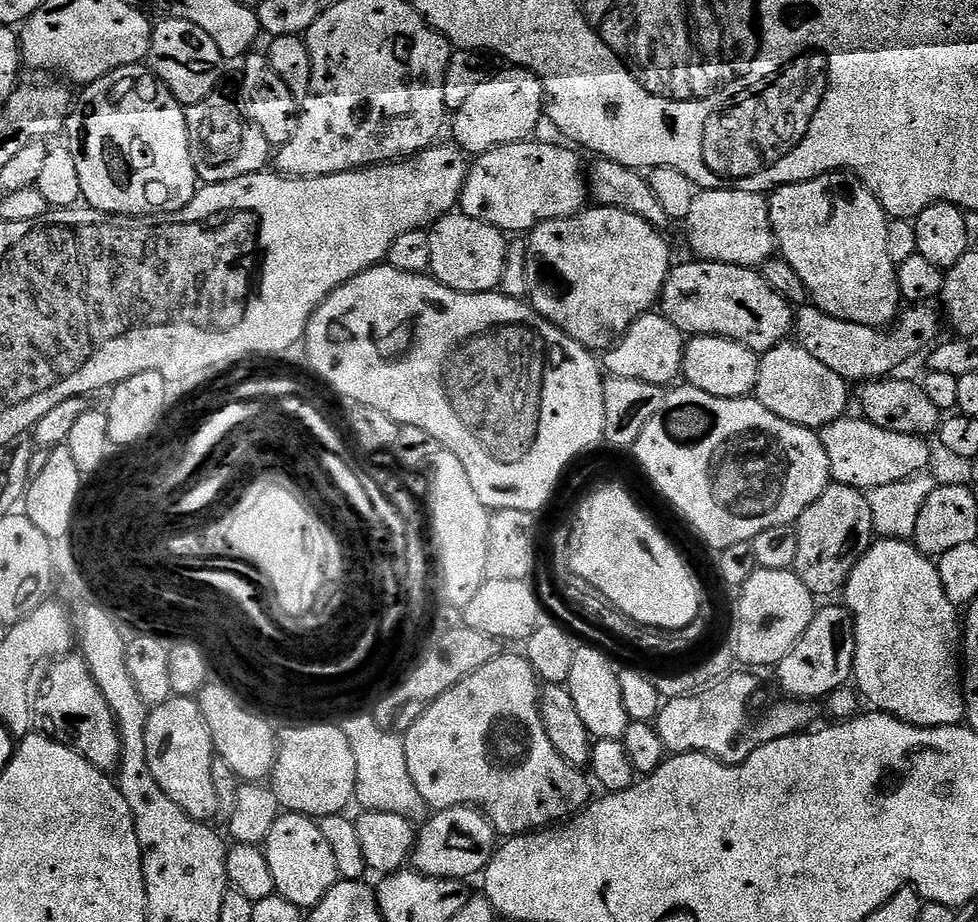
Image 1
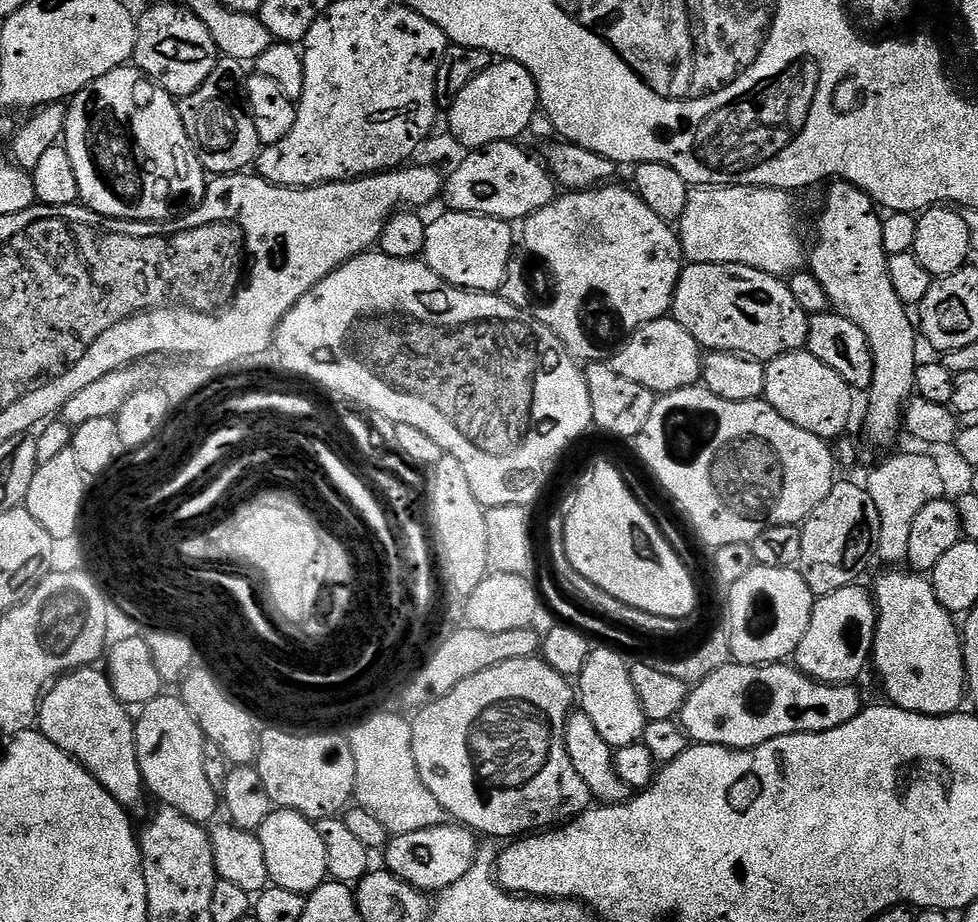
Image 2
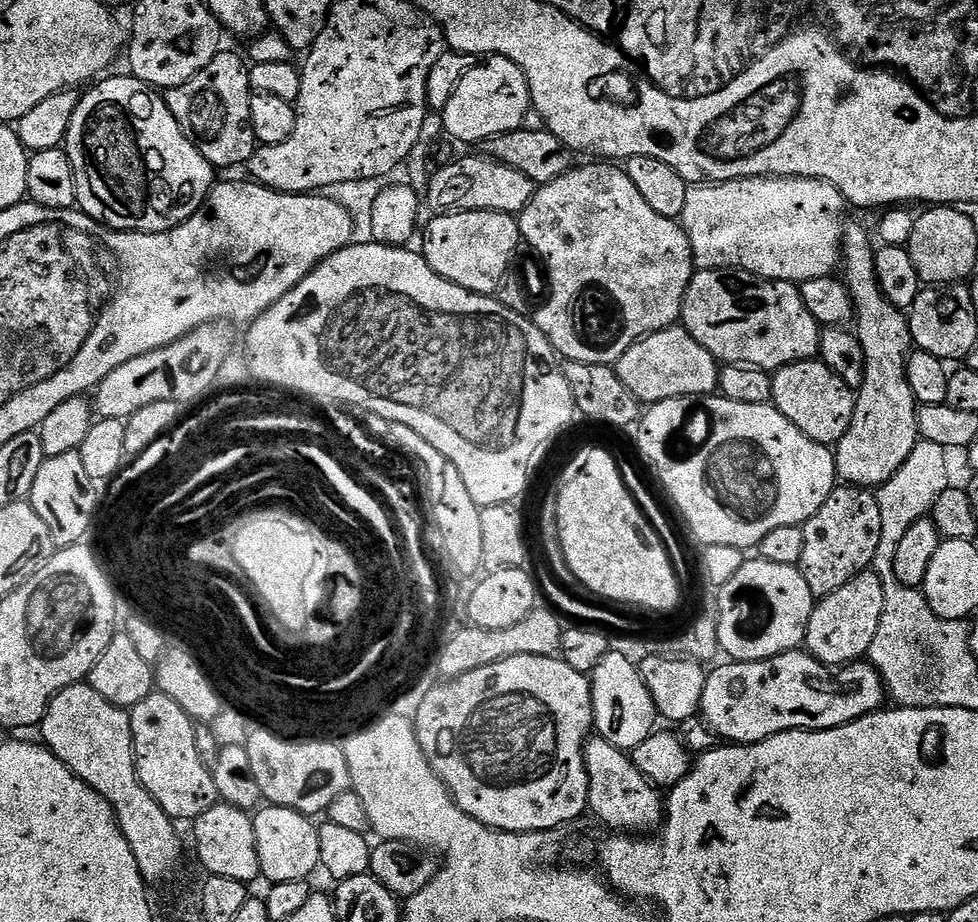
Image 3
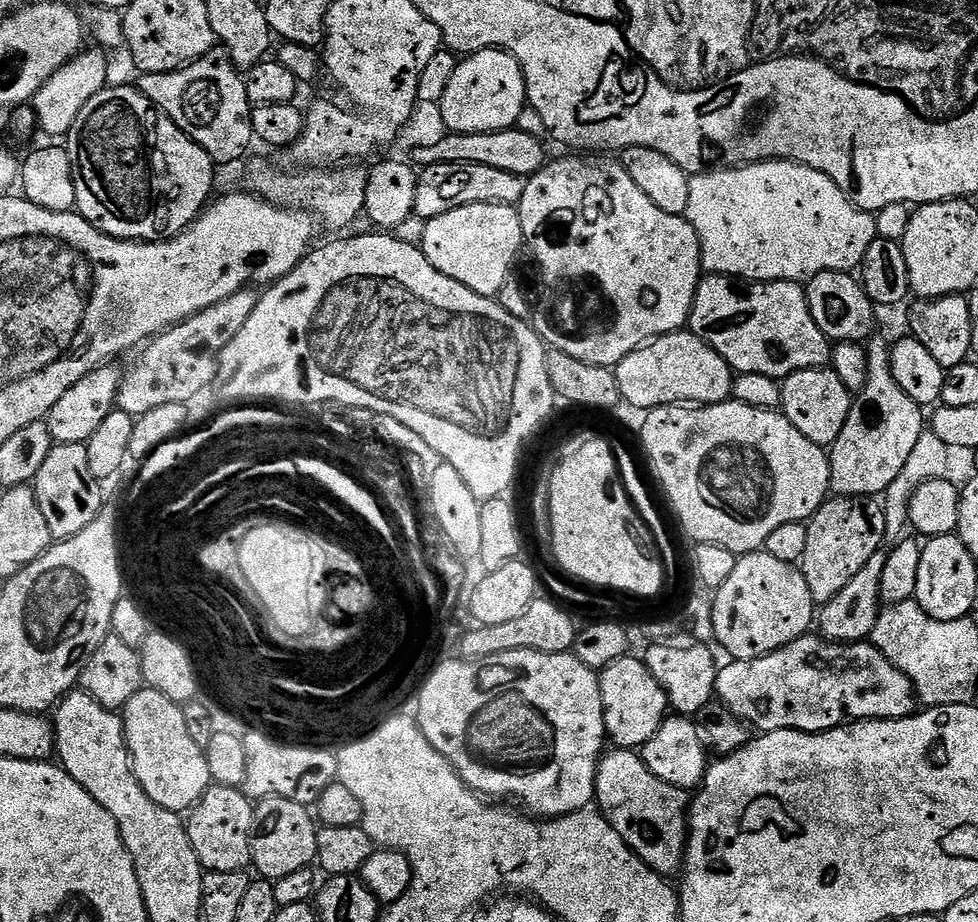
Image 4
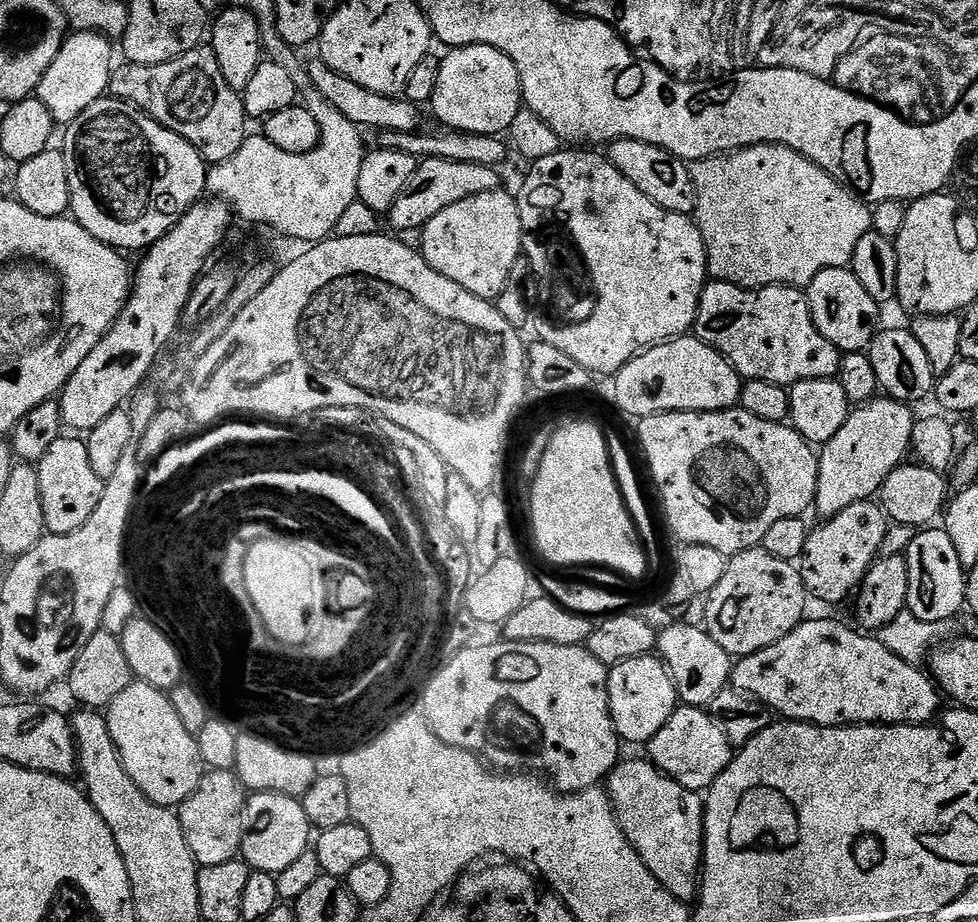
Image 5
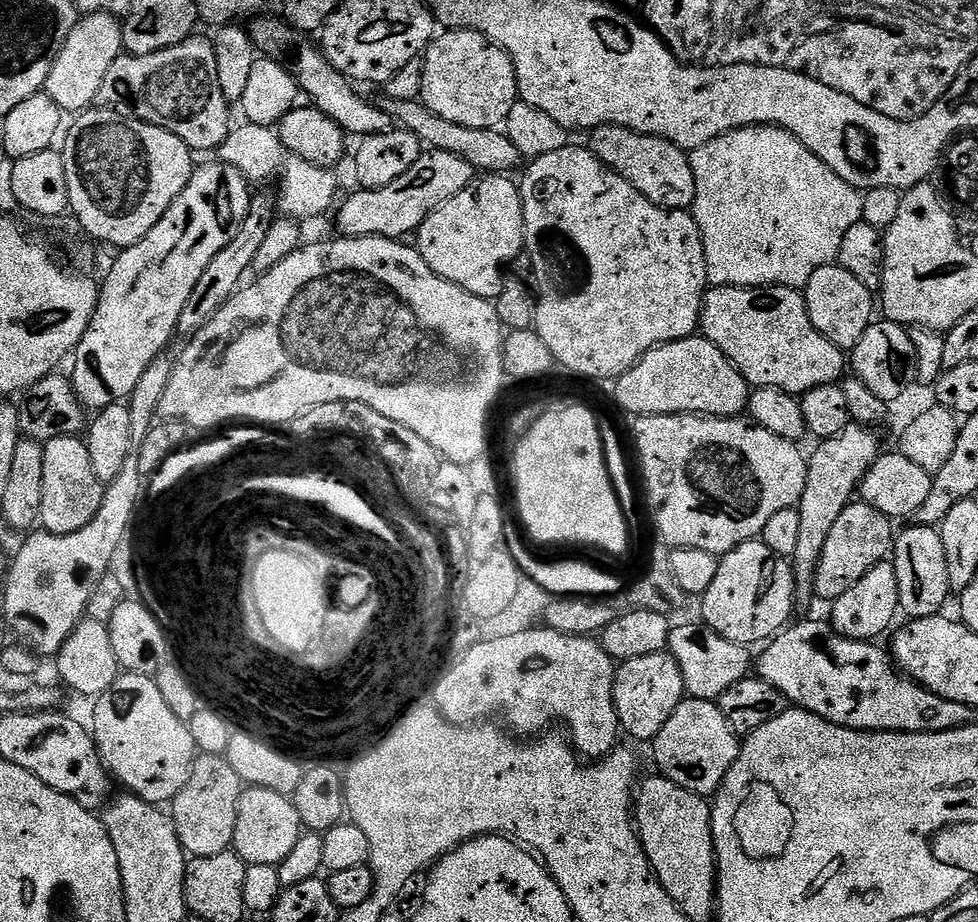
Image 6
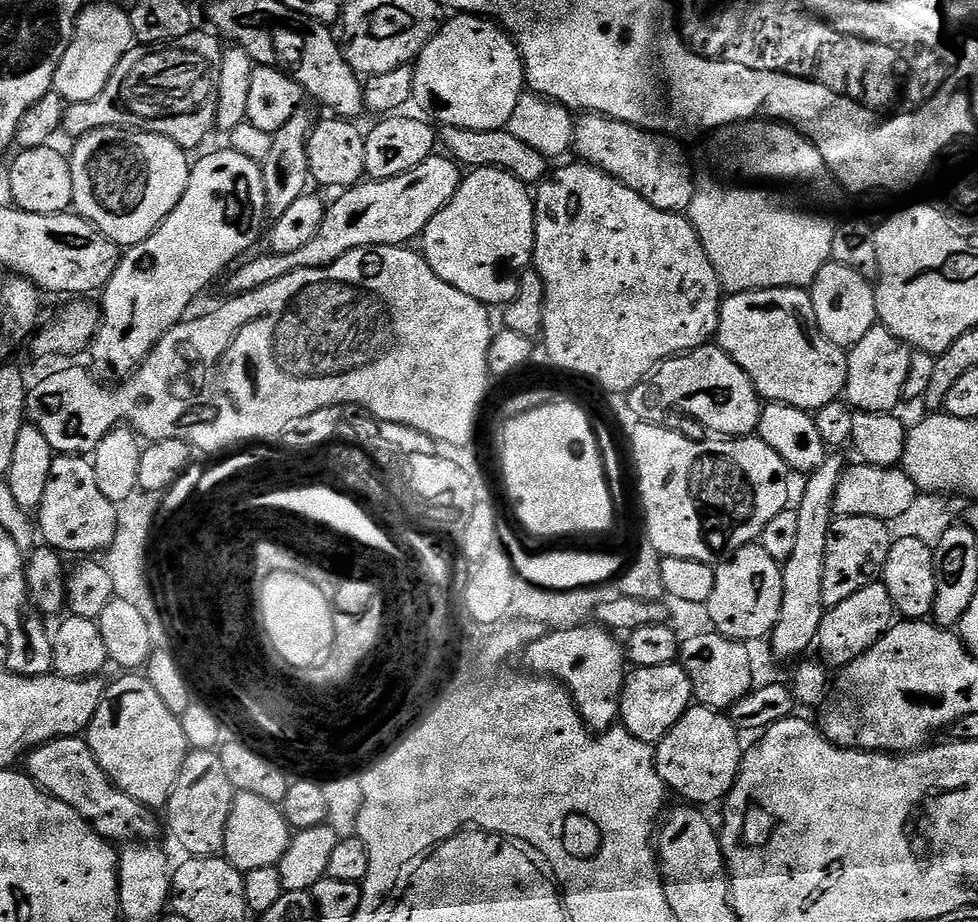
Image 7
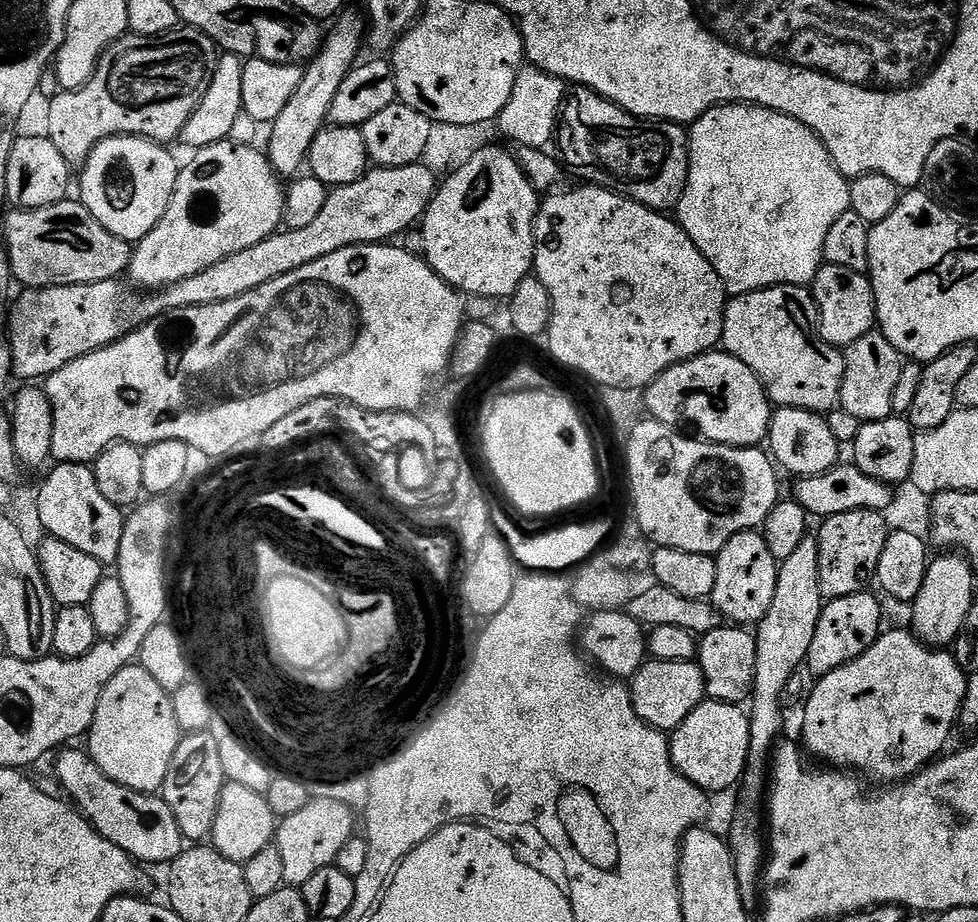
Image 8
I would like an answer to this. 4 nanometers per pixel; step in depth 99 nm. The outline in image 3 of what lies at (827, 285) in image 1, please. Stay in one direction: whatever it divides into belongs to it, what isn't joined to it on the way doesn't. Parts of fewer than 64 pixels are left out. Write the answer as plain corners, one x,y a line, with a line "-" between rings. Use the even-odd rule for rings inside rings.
849,223
845,227
842,241
842,279
852,299
854,331
860,340
864,355
864,377
862,386
856,392
854,418
850,422
850,430
846,430
846,434
835,444
834,451
836,474
845,485
875,490
890,478
894,478
902,462
910,458
910,450
914,450
917,440
920,439
920,418
914,390
910,390
910,378
906,378
908,354
914,348
908,318
901,309
888,301
886,294
882,294
882,286
876,273
876,248
870,232
869,236
862,225

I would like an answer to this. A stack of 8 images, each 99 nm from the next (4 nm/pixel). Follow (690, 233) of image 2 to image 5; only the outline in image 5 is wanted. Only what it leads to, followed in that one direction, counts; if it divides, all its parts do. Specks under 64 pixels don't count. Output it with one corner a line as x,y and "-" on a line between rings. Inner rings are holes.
755,144
723,156
712,156
709,160
693,160
690,167
696,187
694,219
704,239
708,255
708,275
712,280
737,284
740,288
768,288
771,284
782,284
789,288
804,290
814,278
818,278
818,274
822,274
822,270
849,267
862,234
873,231
872,208
865,201
861,200
856,193
849,192
830,174
826,174
826,170
822,170
817,164
795,152
793,148
787,148
785,144

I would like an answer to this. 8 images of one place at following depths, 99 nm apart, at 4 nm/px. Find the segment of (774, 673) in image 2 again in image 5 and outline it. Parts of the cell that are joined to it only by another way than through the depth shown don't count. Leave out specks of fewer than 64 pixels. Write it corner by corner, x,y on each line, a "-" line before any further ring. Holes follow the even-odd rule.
805,619
794,630
790,630
790,634
786,634
786,638
774,642
774,646
766,646
754,654
739,657
732,666
731,687
735,688
738,692
743,692
745,696
751,696
753,700
759,700
761,704
768,707
777,717
783,718
788,722
819,724
822,728
838,728
854,724
882,724
885,726
889,724
931,725
941,711
940,700
942,701
942,693
935,679
923,667
906,663
902,658
898,658
898,654
890,654
890,650
886,650
886,646
882,646
882,642
875,635
865,634
855,627
852,628
847,628
846,625
839,624
836,620

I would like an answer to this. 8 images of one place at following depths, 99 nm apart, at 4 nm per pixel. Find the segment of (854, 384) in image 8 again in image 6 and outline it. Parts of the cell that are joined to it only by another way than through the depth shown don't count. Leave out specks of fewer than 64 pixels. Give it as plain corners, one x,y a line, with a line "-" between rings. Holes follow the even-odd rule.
887,318
879,322
873,322
862,334
862,338
856,343
850,352
850,368
854,371
855,379
861,380
870,389
871,393
882,398
890,406
895,405
895,400
904,396
904,391
911,384
917,383
916,379
916,351
912,341
912,333
903,324
896,324

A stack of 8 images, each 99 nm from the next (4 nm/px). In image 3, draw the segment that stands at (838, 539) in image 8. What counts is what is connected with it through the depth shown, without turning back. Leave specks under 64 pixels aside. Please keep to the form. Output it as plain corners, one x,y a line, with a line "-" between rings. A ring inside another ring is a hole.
837,486
830,498
822,502
822,510
818,510
818,514
814,514
814,518
807,520
802,527
806,546
802,546
802,558
798,567
802,578
806,578
806,586
810,586
813,597
823,598
834,594
834,590
842,590
846,582
871,569
872,559
878,550
878,538
882,538
882,513
878,511
878,502
869,489

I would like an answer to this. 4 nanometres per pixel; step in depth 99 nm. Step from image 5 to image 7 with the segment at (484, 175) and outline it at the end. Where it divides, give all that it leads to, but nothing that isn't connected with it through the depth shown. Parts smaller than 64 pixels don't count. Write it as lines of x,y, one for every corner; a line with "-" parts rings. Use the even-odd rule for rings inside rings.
433,154
426,163
406,174
398,174
385,180
368,180
341,191
337,195
340,197
325,207
320,232
314,234
314,238
310,238
310,242
306,242
302,250
294,250
294,254
278,254
268,250
265,251
265,256
253,255
248,258
253,260
245,259
227,273
229,293
241,296
270,282
278,282
278,278
286,278
286,274
291,272
303,268
321,268
342,258
342,254
350,250
383,244
407,245
412,242
408,240
415,236
417,239
423,233
424,227
428,225
430,218
434,218
434,214
438,214
438,210
452,201
461,179
461,165
447,155

